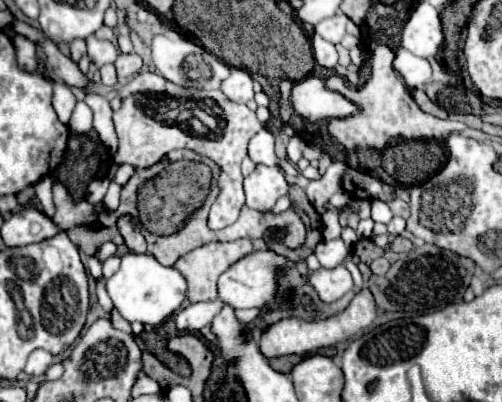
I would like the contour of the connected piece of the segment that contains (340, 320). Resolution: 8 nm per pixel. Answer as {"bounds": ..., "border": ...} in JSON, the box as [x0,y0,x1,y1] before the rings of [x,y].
{"bounds":[259,288,377,358],"border":[[[363,288],[351,300],[349,308],[343,314],[333,316],[329,320],[323,320],[323,322],[305,322],[305,320],[299,320],[299,318],[285,318],[285,320],[273,324],[267,332],[263,332],[259,350],[261,350],[261,354],[265,358],[277,358],[277,356],[287,356],[287,354],[299,354],[299,356],[315,354],[321,348],[335,346],[337,342],[345,342],[345,340],[355,338],[357,334],[361,334],[365,328],[371,326],[371,322],[375,320],[375,316],[377,316],[375,300],[373,300],[371,292],[367,288]]]}

